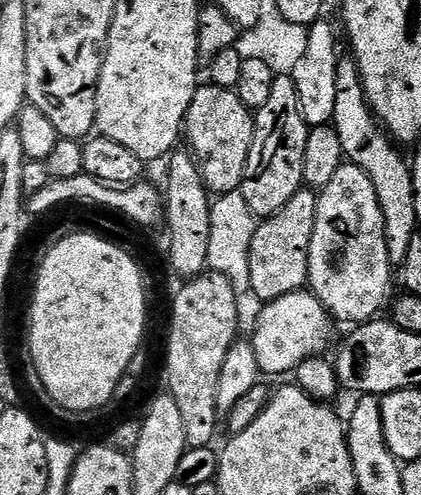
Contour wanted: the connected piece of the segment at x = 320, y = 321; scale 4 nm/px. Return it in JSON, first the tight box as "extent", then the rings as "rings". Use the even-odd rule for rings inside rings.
{"extent":[250,289,335,376],"rings":[[[305,289],[288,293],[265,302],[261,307],[250,342],[257,354],[259,369],[265,376],[291,374],[302,361],[327,352],[334,337],[335,322],[312,292]]]}

